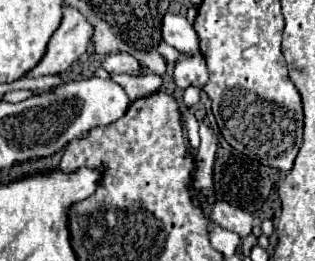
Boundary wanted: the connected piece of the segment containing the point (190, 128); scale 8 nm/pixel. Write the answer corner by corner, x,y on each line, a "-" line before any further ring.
188,110
186,114
184,114
184,118
186,118
186,136
188,136
188,142
190,142
190,146
192,148
196,148
198,144
200,144
200,138
198,138
198,120
194,118
194,114
192,114
192,110

